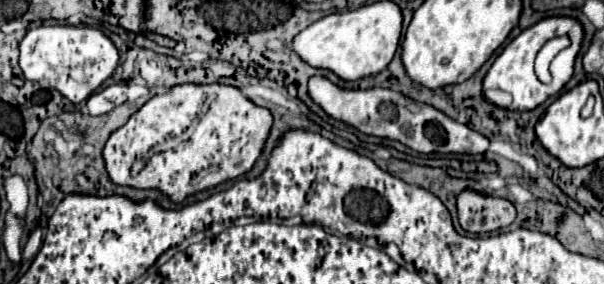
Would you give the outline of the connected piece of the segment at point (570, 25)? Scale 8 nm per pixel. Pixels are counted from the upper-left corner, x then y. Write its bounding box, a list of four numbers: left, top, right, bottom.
[483,16,585,110]

